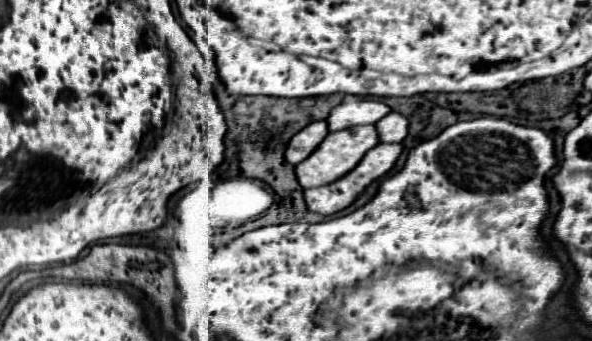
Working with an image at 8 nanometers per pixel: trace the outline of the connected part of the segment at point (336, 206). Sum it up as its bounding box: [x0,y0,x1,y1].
[304,144,404,216]

